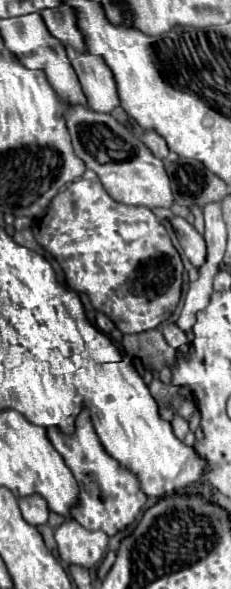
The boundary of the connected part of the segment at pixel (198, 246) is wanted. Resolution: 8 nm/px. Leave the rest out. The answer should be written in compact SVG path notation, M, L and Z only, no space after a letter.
M174 218L170 224L174 226L176 236L180 240L180 246L184 248L184 254L188 256L188 260L194 266L202 266L206 262L206 242L204 242L204 238L184 218Z

